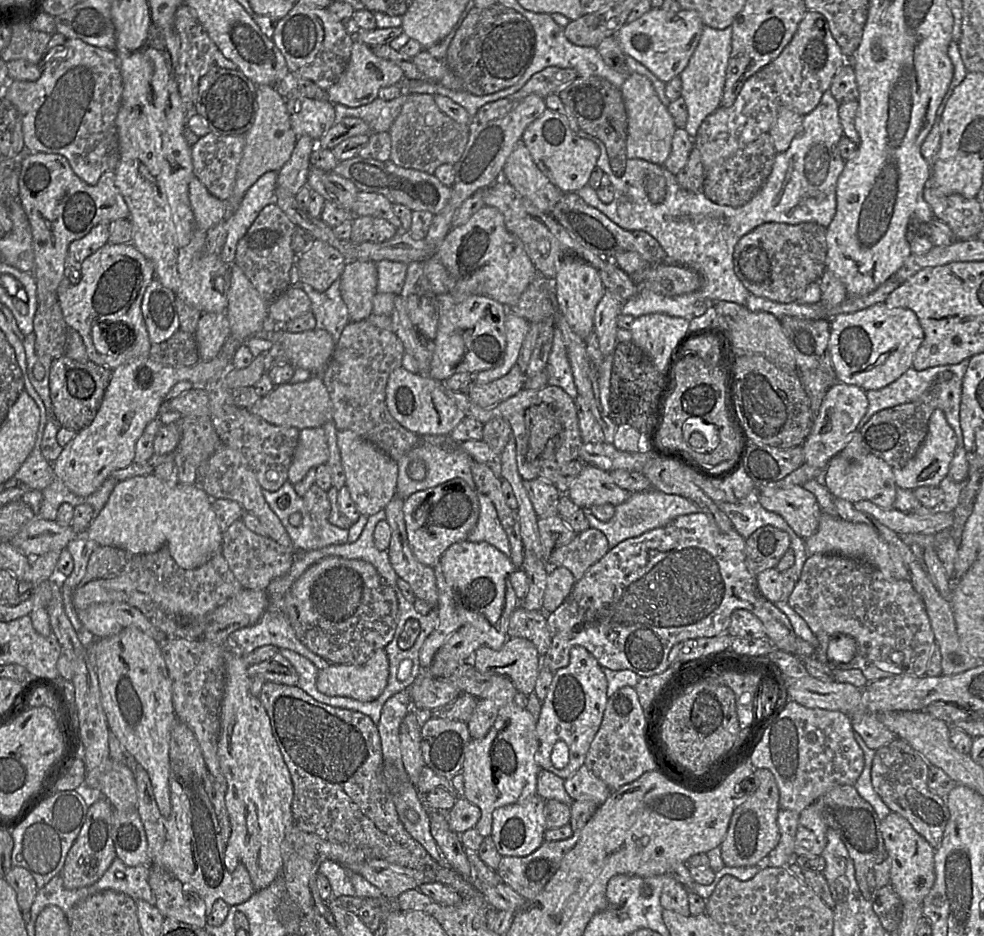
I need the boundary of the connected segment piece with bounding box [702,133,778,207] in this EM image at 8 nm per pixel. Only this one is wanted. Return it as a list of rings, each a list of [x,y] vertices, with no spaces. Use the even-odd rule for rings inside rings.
[[[769,133],[761,134],[756,140],[723,161],[718,161],[706,170],[702,192],[711,201],[732,207],[749,202],[767,181],[777,155]]]

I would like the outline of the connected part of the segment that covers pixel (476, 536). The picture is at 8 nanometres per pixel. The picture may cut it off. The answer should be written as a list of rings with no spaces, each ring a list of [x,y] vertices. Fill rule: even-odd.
[[[478,494],[478,497],[480,502],[479,518],[467,540],[487,542],[510,557],[509,539],[501,525],[493,502],[485,495]]]

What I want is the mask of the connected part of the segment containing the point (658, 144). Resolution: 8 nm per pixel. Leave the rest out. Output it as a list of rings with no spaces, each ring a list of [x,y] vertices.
[[[632,73],[620,88],[628,118],[627,158],[638,158],[664,165],[671,152],[672,138],[677,127],[673,117],[659,99],[651,81]]]

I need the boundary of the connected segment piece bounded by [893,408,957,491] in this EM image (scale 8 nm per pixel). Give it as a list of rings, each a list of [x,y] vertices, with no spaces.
[[[936,408],[929,419],[926,438],[916,453],[905,465],[894,468],[894,477],[897,487],[915,490],[920,486],[939,486],[948,475],[950,464],[957,447],[957,436],[946,420],[944,412]]]

